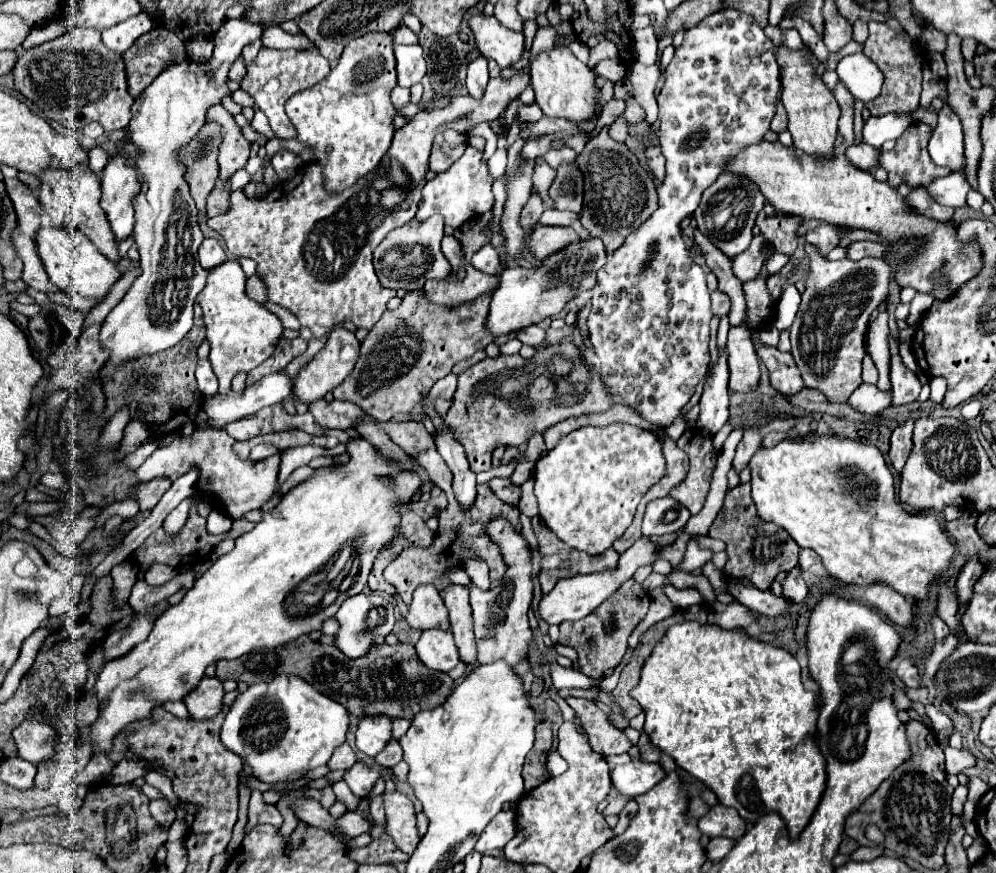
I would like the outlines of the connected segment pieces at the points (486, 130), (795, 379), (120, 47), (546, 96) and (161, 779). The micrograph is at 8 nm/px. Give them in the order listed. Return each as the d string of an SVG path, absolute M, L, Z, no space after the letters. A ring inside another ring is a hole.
M486 122L476 124L476 126L468 132L468 136L482 136L482 138L488 140L488 146L486 146L486 152L484 152L484 160L488 160L488 158L496 152L496 140L498 140L498 136L490 130L490 126L488 126Z
M752 331L752 342L756 348L758 358L766 364L768 374L770 374L770 382L772 386L786 394L786 396L794 396L804 388L804 380L800 376L800 370L792 358L790 352L780 352L778 348L766 346L760 342L760 331Z
M140 12L140 16L134 16L132 20L124 20L124 24L116 24L116 28L108 28L108 32L102 32L102 42L108 46L108 50L116 54L124 54L132 42L136 42L138 36L150 32L154 28L152 20Z
M564 46L540 54L532 62L530 76L532 76L530 84L536 92L536 104L542 108L546 116L566 118L572 122L588 122L602 114L604 106L600 104L600 88L596 86L594 72Z
M150 769L147 771L145 779L147 784L154 786L164 794L164 797L169 801L173 808L177 806L179 798L177 796L172 796L174 795L174 791L172 782L168 777L156 772L154 769Z

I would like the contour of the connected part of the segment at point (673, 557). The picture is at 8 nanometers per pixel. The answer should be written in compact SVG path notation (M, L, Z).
M680 532L674 544L668 544L668 546L664 546L664 548L658 548L658 558L666 558L670 564L680 562L680 558L684 556L684 548L686 548L688 538L690 538L688 534Z

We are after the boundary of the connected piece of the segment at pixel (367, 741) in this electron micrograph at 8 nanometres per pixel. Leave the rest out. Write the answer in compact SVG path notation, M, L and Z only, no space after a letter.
M366 716L356 730L356 746L366 756L376 756L392 738L392 726L388 716Z

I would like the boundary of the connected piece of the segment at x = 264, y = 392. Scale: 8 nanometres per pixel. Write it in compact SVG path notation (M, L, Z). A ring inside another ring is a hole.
M274 372L248 386L242 394L230 392L228 396L212 396L206 400L204 410L208 414L208 426L224 428L224 424L234 422L242 416L256 414L264 406L274 406L292 396L294 378L284 372Z

